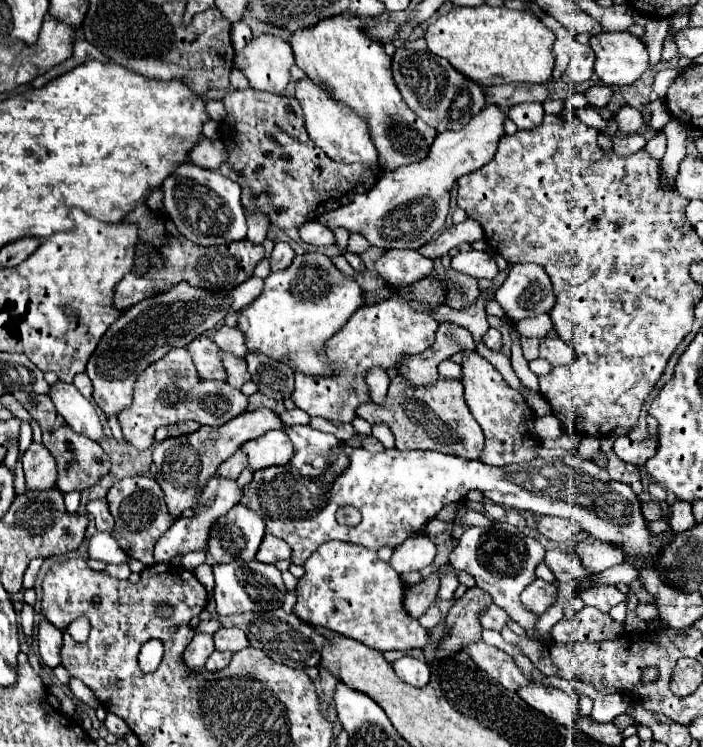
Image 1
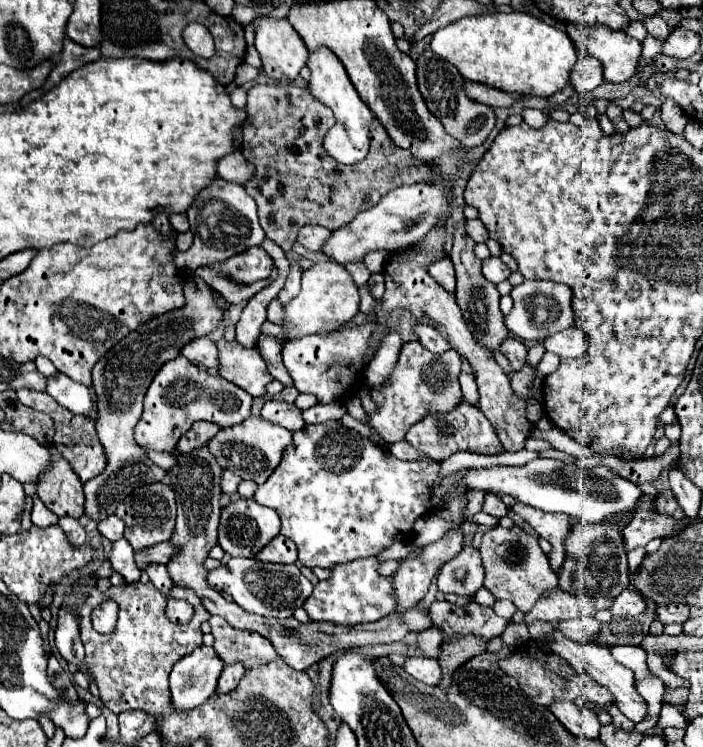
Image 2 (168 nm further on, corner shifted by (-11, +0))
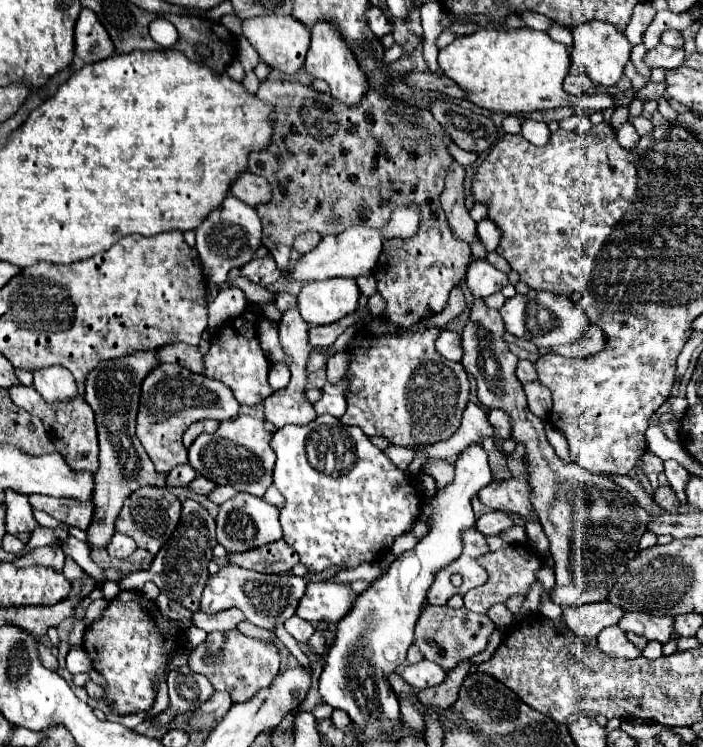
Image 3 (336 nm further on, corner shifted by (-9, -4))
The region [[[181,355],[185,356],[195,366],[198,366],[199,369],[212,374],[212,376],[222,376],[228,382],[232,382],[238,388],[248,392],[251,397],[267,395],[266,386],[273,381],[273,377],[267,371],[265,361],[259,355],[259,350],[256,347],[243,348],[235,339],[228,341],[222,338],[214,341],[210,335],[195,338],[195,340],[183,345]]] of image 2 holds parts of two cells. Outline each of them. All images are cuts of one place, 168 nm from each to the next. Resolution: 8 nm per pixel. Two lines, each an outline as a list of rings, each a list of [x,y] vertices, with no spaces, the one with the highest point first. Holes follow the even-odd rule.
[[[210,335],[195,338],[195,340],[183,345],[181,355],[212,376],[219,374],[219,349],[216,341],[212,340]]]
[[[222,338],[216,344],[219,349],[218,376],[245,390],[251,397],[267,395],[266,386],[273,377],[267,371],[259,350],[256,347],[243,348],[235,339],[228,341]]]

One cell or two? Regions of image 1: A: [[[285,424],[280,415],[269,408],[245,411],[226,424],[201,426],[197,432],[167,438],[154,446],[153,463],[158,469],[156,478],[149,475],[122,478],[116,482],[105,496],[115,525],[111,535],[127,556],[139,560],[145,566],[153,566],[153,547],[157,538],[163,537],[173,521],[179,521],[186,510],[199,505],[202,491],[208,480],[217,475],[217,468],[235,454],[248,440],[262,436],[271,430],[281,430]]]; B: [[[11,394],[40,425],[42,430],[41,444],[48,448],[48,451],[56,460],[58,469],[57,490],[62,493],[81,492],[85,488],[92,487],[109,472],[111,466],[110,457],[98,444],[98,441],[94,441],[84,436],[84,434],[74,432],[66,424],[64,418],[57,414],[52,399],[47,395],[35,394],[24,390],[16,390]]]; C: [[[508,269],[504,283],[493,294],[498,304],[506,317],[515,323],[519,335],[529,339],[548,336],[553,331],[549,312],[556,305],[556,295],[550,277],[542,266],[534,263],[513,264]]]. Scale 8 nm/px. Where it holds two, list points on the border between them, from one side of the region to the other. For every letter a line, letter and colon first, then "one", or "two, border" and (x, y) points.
A: two, border (155, 478), (163, 493), (167, 512), (173, 520)
B: one
C: two, border (548, 315), (539, 314), (515, 323)

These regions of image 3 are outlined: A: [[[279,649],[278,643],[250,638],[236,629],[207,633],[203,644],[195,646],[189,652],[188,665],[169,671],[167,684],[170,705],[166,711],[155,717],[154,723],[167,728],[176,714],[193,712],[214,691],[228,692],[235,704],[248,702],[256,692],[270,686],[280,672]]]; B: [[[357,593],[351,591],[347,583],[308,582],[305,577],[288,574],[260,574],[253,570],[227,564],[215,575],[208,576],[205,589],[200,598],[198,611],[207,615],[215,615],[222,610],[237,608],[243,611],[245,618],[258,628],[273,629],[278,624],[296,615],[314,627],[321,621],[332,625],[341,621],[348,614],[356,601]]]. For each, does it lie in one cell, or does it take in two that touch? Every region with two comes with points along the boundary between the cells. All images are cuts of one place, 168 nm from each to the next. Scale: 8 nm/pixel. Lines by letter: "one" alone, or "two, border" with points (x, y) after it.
A: two, border (188, 664), (191, 669), (202, 674), (214, 690)
B: two, border (308, 583), (294, 610), (295, 614)

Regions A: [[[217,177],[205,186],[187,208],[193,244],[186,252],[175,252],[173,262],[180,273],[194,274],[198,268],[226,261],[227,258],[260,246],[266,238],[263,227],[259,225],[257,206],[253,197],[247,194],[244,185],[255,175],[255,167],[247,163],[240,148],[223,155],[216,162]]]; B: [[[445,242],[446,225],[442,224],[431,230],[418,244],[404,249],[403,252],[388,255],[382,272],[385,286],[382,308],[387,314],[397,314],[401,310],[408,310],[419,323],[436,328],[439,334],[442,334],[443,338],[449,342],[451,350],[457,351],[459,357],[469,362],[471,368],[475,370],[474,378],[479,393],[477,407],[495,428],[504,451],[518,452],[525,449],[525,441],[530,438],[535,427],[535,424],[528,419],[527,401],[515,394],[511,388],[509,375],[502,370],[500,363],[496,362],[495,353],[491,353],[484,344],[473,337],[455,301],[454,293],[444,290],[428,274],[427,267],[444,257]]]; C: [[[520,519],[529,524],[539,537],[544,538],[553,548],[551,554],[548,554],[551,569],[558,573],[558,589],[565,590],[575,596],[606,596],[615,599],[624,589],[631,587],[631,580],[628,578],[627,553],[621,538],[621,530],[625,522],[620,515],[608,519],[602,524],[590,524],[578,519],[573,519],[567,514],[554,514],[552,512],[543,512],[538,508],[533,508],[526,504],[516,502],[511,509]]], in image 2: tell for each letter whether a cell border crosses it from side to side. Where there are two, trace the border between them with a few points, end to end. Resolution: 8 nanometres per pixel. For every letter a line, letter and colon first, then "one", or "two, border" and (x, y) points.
A: two, border (217, 177), (230, 181), (243, 185)
B: one
C: two, border (574, 519), (574, 524), (564, 539), (564, 557), (557, 572)

